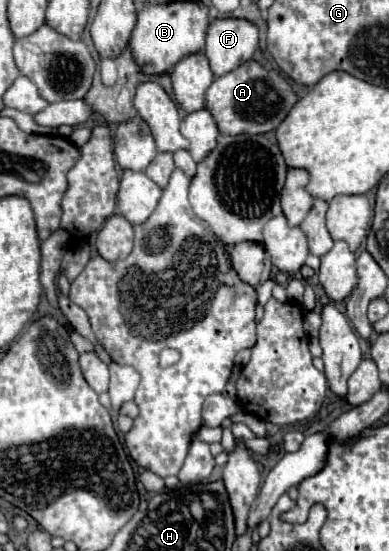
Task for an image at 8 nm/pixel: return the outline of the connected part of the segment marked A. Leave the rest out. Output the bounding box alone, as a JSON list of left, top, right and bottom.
[206,61,298,135]

